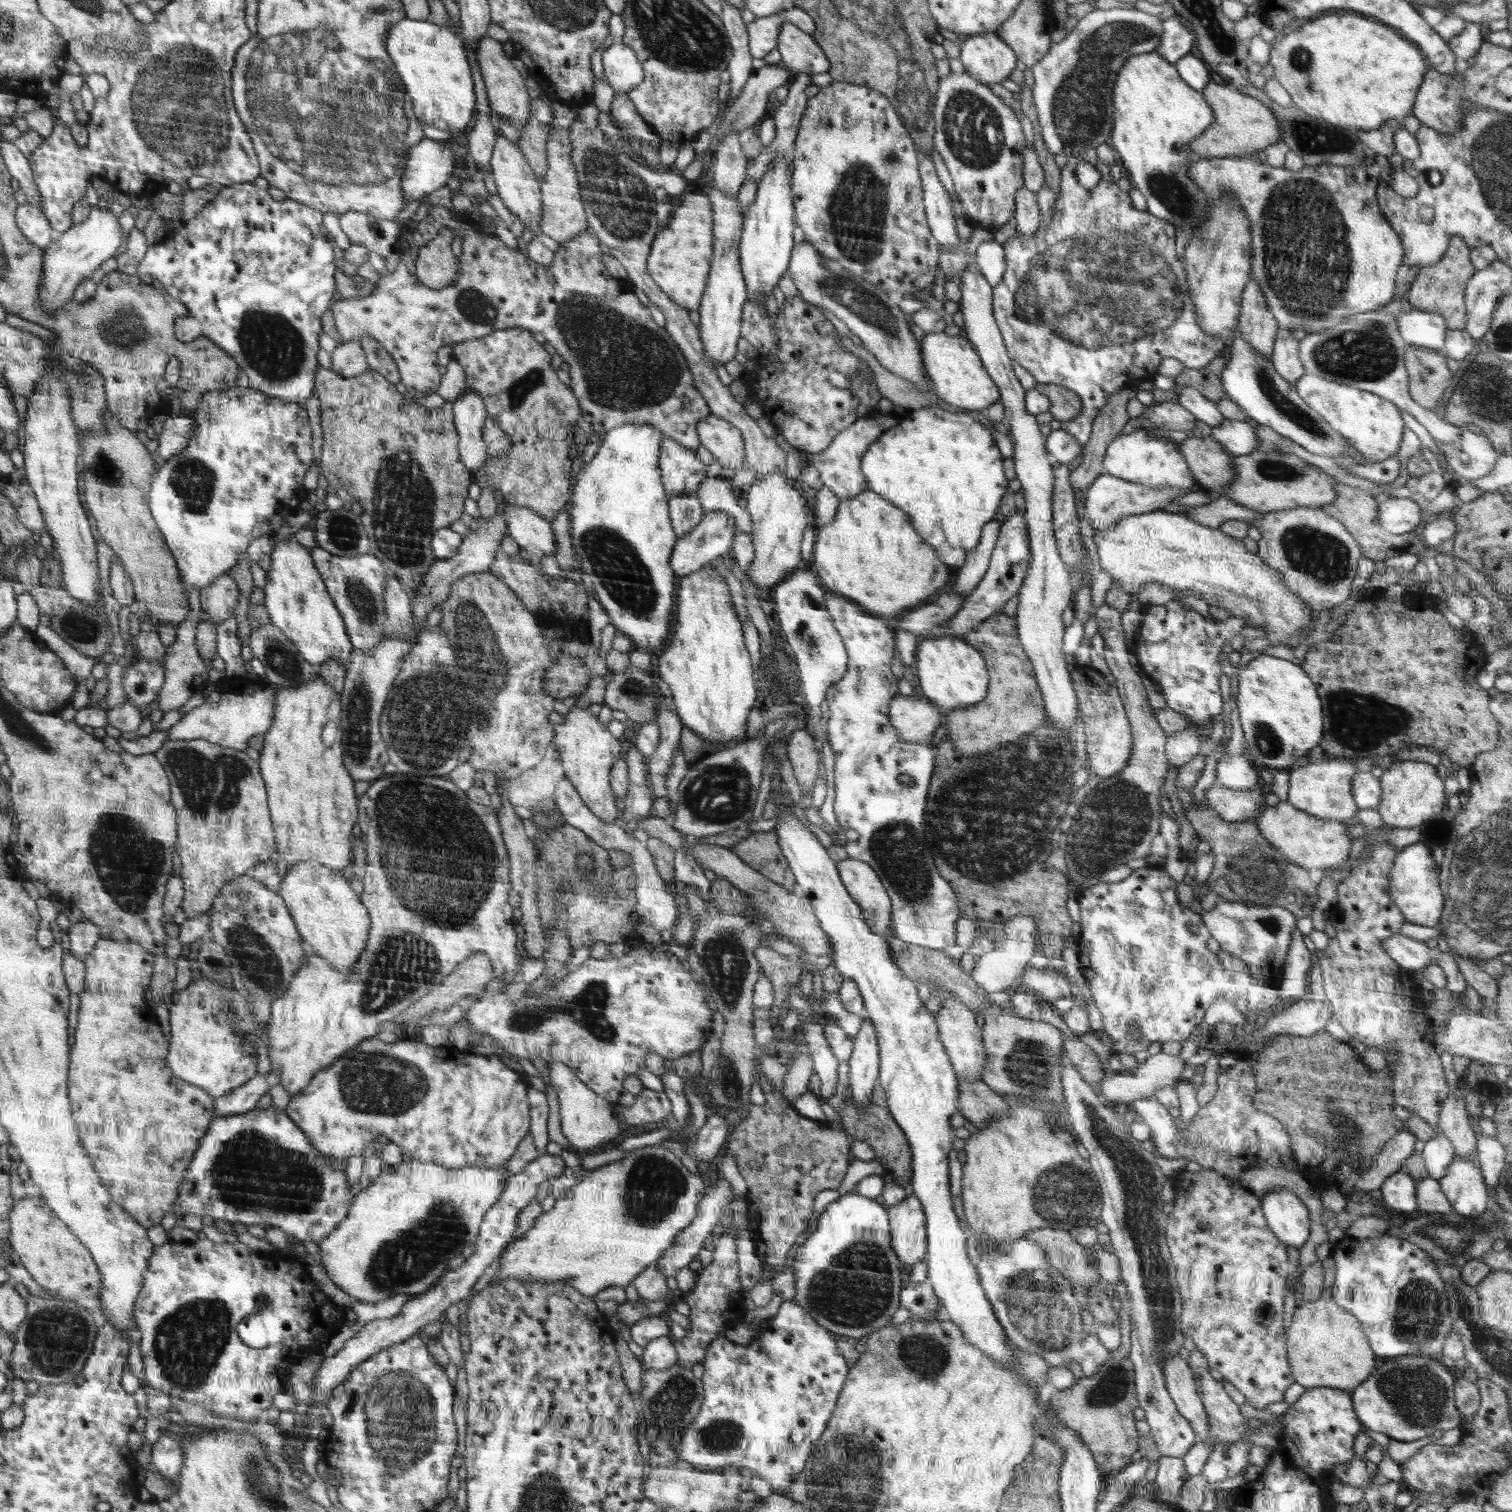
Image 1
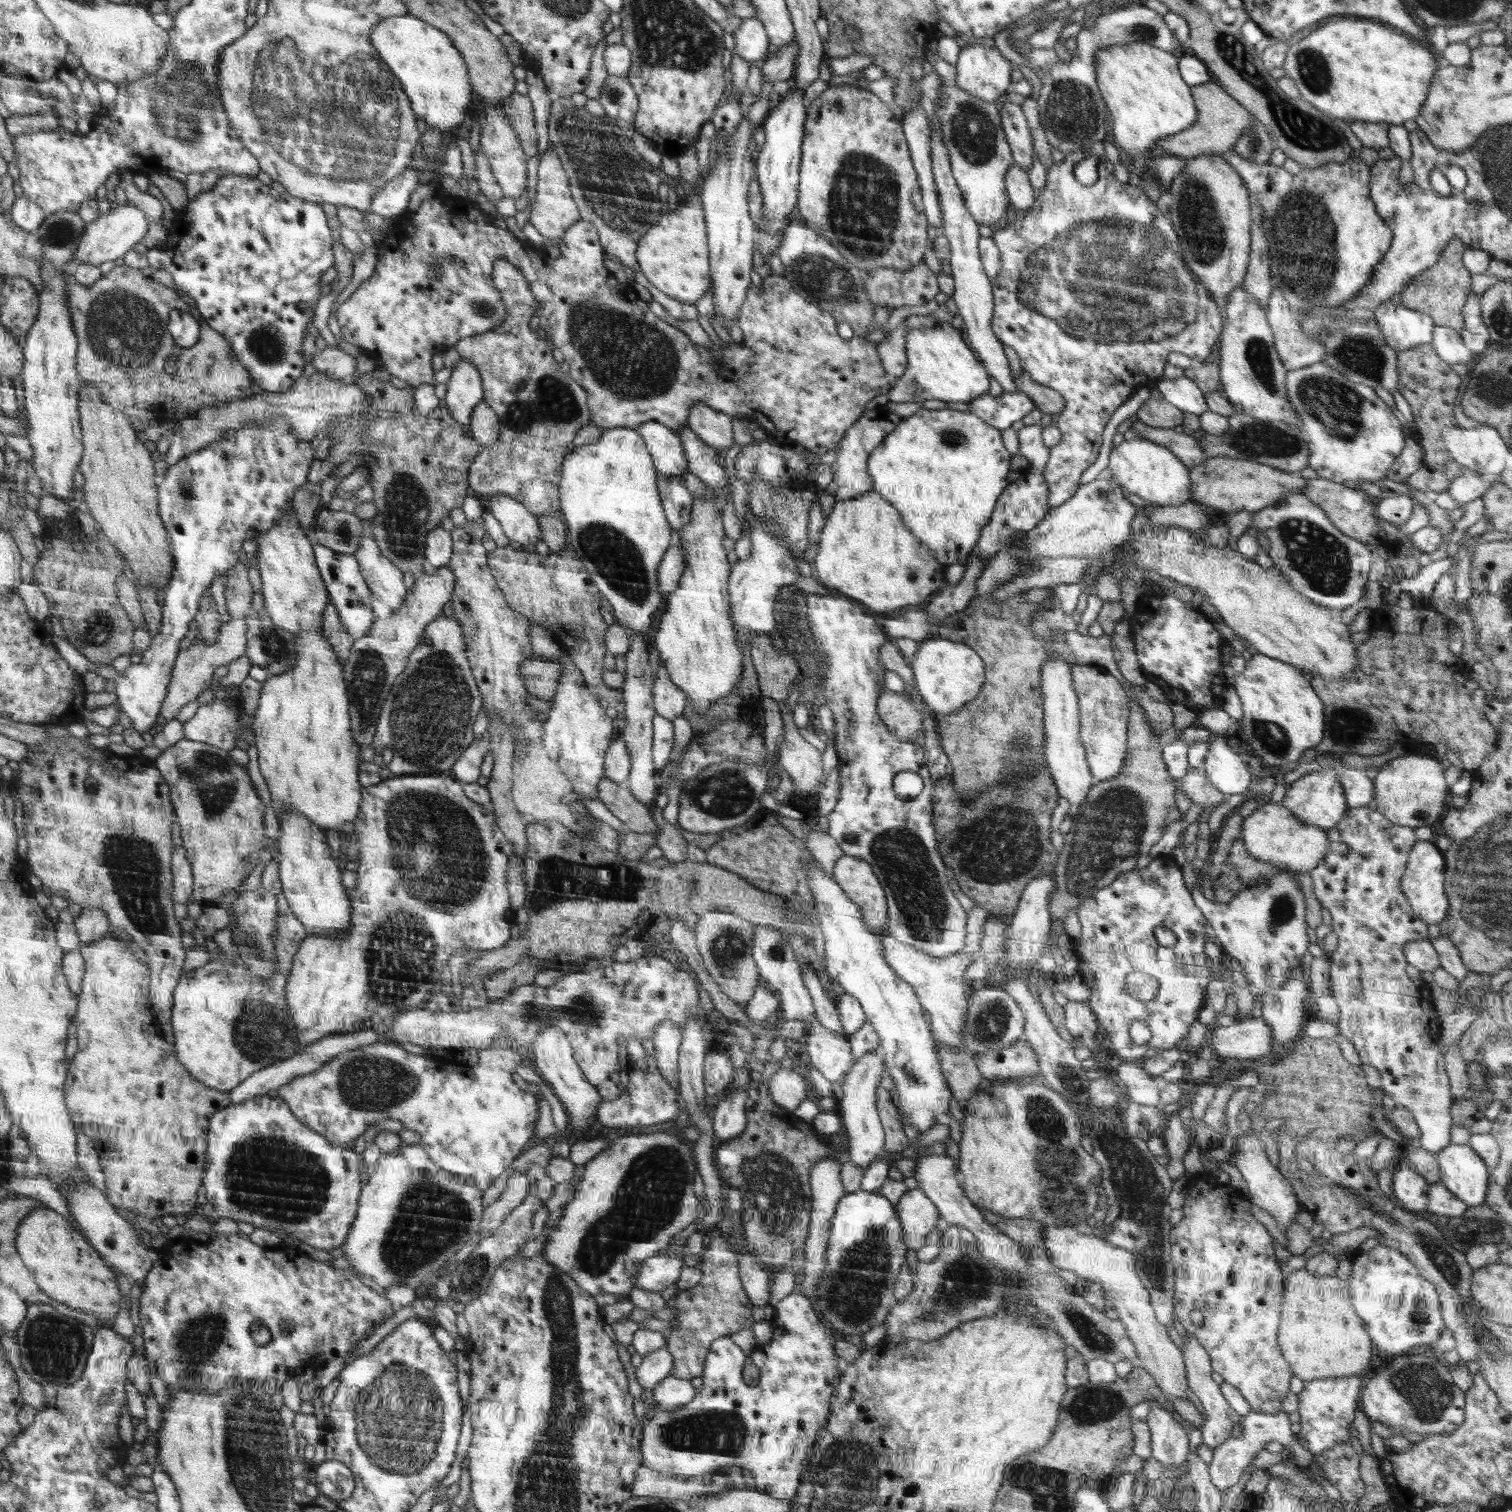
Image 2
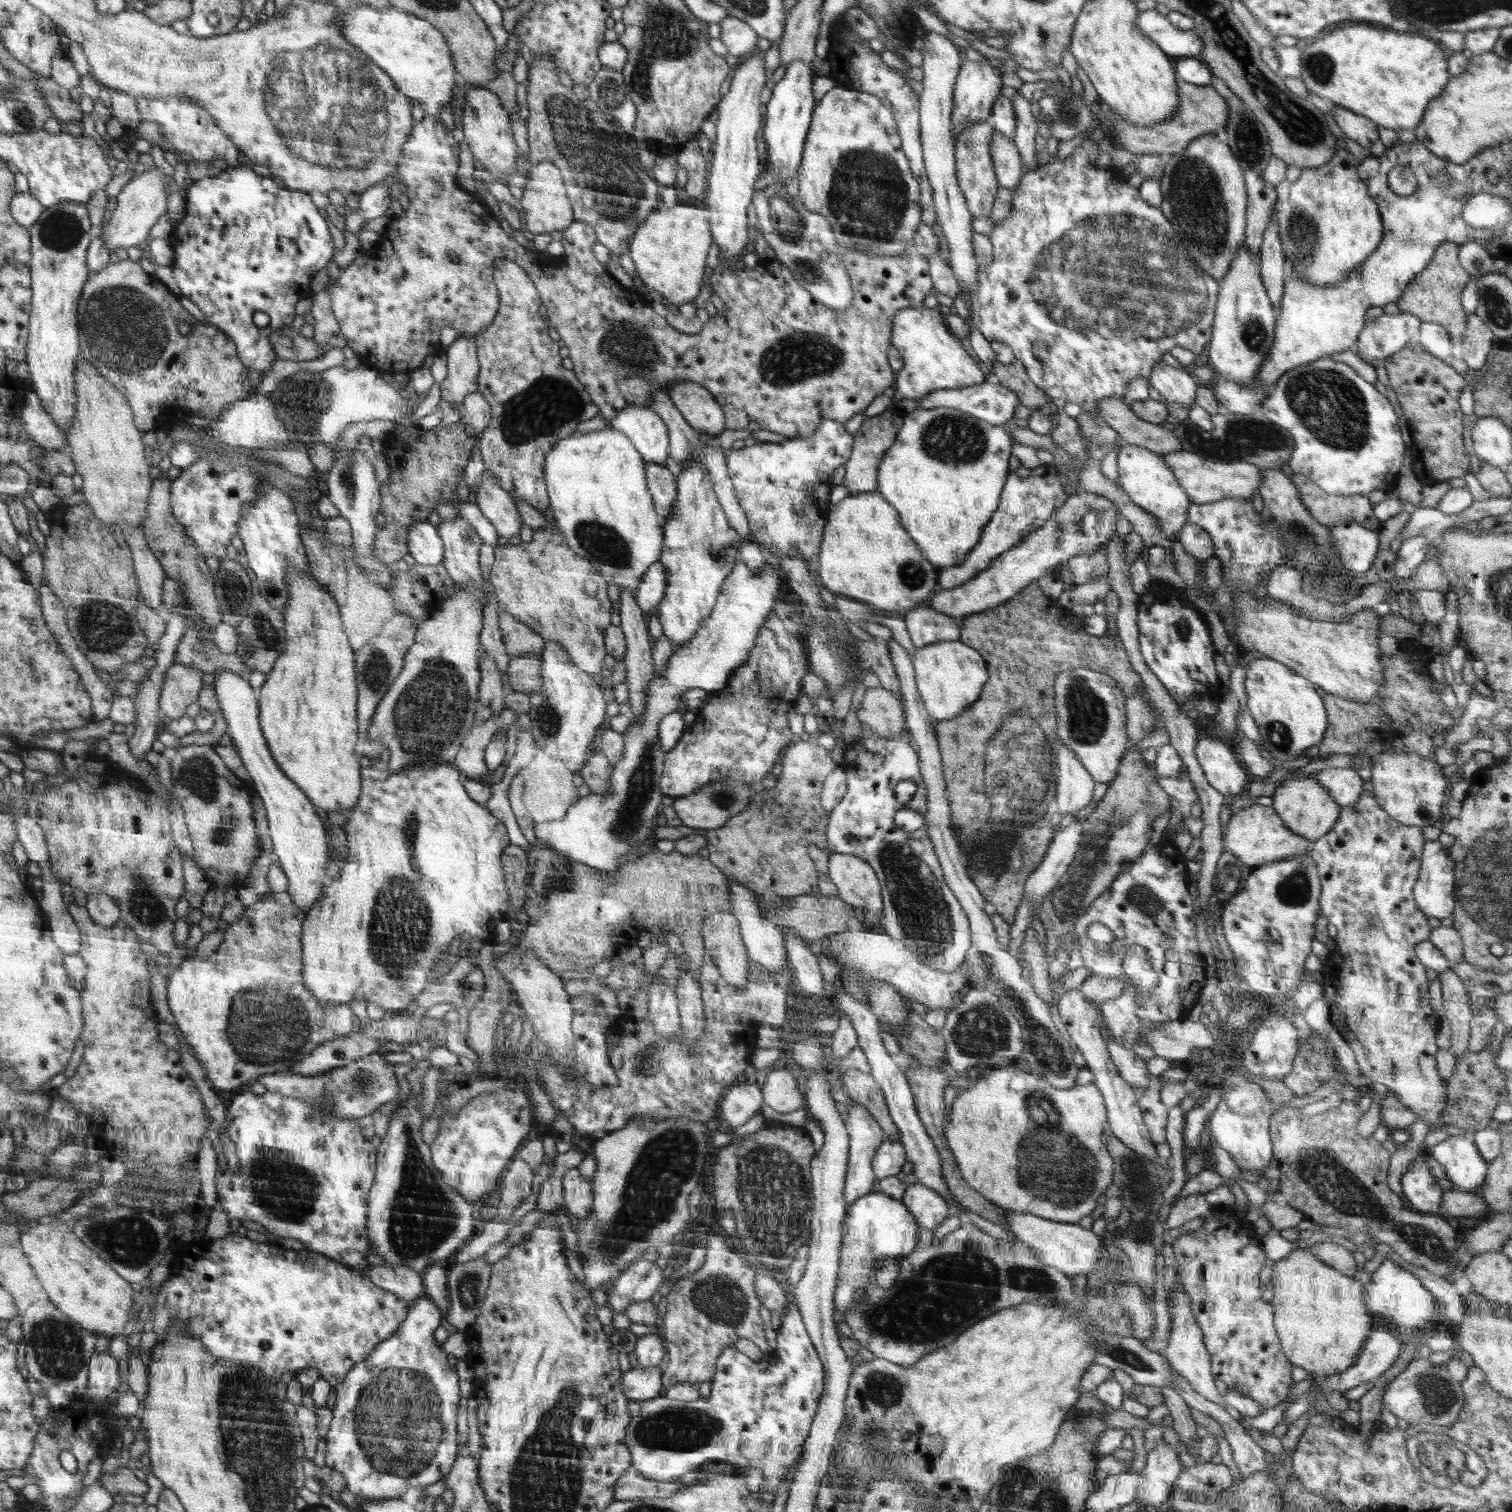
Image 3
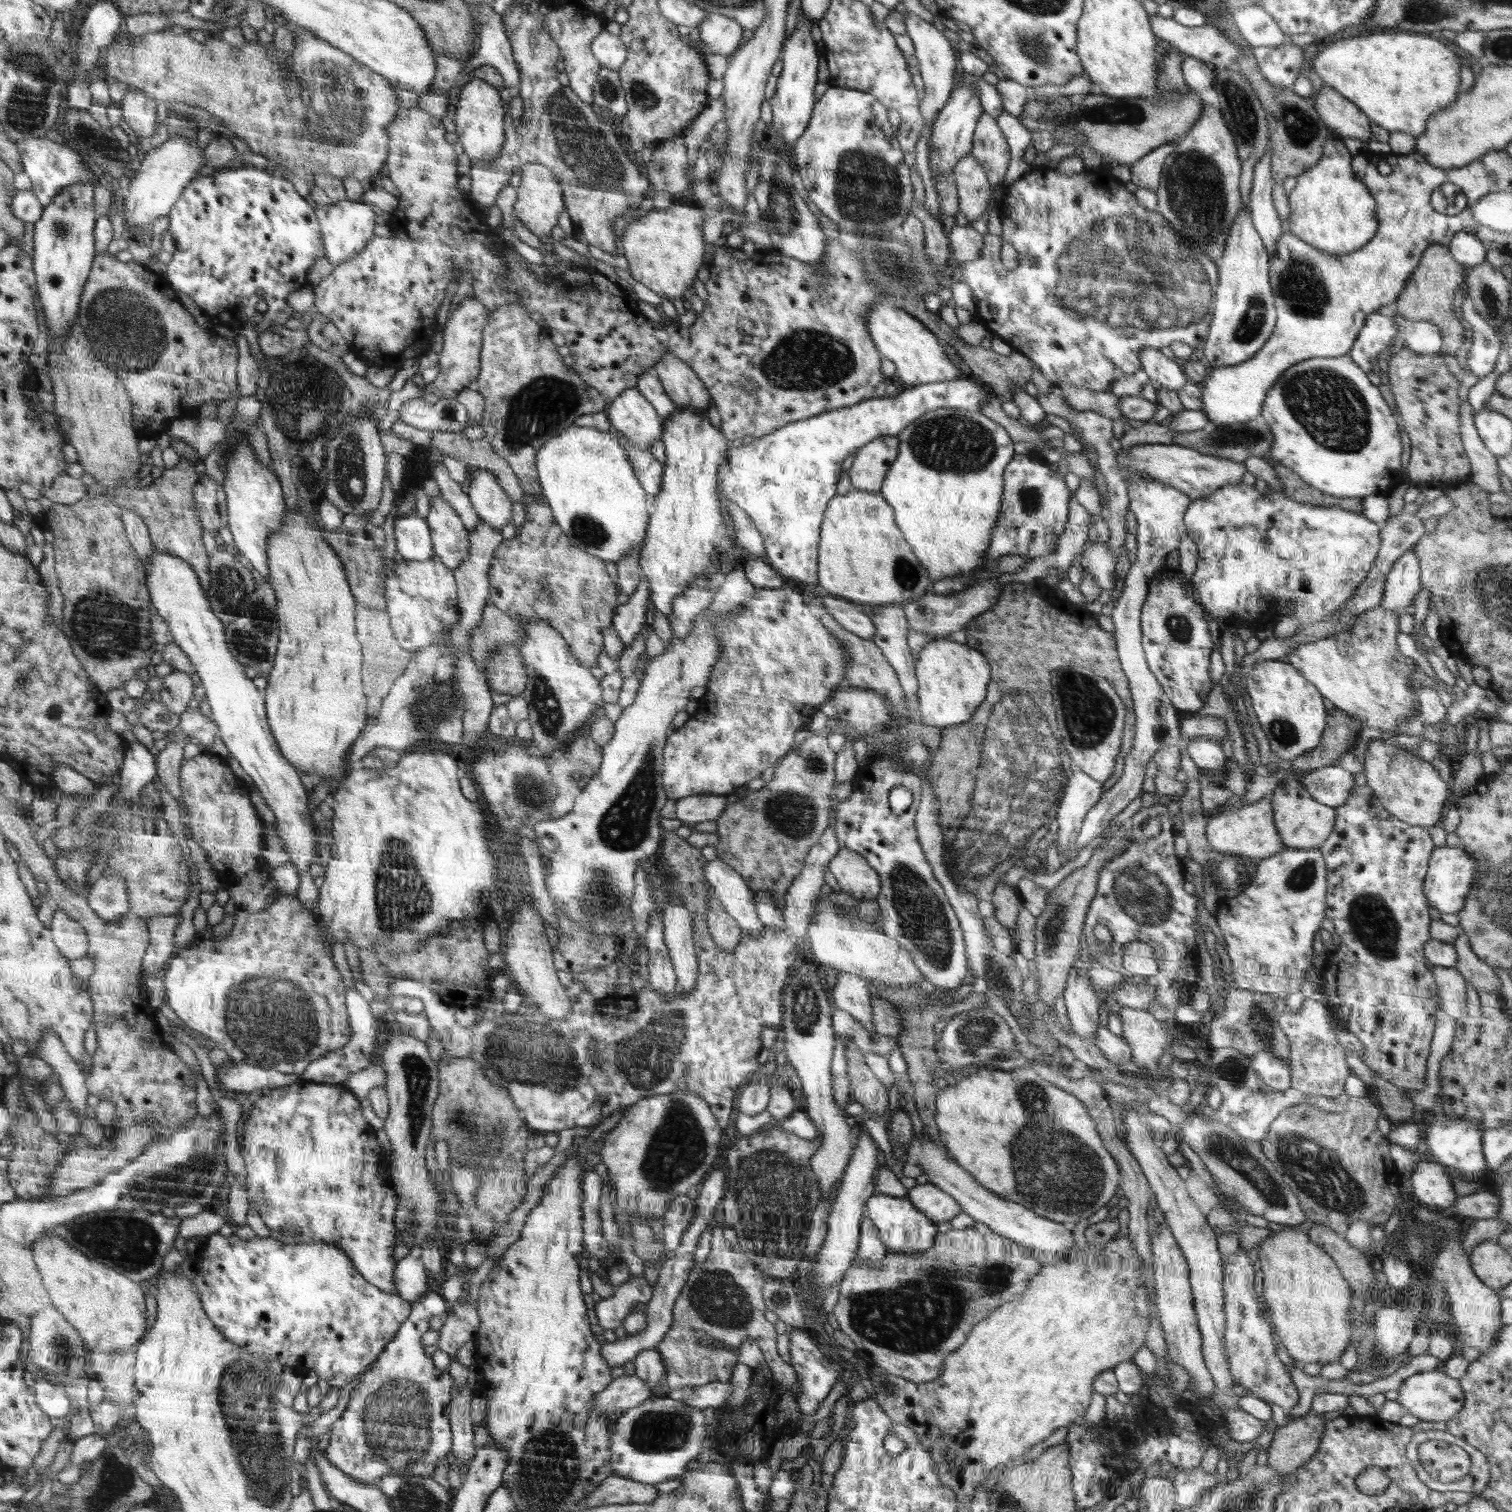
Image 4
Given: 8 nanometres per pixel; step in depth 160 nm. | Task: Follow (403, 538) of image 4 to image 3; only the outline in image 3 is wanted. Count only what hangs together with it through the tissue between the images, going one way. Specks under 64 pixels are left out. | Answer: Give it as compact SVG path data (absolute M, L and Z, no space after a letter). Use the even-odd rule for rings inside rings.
M417 522L408 534L410 554L417 564L436 566L444 562L444 543L436 527L429 522Z

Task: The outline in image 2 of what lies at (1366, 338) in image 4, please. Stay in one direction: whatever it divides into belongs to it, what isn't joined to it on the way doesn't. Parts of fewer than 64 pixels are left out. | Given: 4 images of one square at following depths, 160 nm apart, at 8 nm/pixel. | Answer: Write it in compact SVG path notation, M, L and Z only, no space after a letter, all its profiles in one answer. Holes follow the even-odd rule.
M1391 301L1380 303L1373 312L1379 331L1392 350L1405 351L1432 340L1435 324L1429 314Z

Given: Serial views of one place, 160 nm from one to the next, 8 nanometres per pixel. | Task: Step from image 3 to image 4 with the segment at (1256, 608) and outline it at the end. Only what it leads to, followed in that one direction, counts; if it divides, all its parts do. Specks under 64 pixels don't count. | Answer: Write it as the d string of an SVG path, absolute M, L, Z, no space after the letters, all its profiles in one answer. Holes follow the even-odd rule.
M1381 606L1374 607L1360 614L1349 632L1336 634L1316 642L1304 642L1291 650L1287 657L1290 664L1300 671L1308 682L1316 686L1320 695L1328 698L1338 709L1342 709L1349 717L1359 720L1369 728L1378 728L1384 732L1394 732L1404 722L1415 718L1420 713L1418 694L1420 687L1412 679L1412 672L1417 664L1412 658L1402 655L1396 645L1398 615Z

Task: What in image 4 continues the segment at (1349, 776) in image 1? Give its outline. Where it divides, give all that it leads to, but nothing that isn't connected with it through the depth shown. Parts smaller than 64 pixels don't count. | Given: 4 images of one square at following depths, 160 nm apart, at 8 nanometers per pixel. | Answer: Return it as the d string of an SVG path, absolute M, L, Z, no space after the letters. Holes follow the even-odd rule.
M1296 778L1282 779L1270 793L1277 833L1286 849L1318 849L1330 836L1335 825L1336 813L1331 806L1316 802Z

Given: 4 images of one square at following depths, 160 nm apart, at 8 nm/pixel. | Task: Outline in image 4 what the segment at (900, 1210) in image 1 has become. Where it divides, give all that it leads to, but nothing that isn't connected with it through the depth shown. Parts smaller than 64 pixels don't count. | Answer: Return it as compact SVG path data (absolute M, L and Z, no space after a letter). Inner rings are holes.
M912 1183L908 1187L906 1198L934 1222L951 1221L961 1212L961 1205L957 1199L929 1183L924 1185Z

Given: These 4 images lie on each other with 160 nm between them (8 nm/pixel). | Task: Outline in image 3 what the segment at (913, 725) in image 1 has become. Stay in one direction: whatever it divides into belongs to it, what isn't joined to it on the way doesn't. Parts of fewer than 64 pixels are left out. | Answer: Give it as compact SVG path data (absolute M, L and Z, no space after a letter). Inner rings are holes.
M884 688L866 690L862 707L856 710L856 718L868 730L884 738L901 736L904 730L904 710L896 693Z

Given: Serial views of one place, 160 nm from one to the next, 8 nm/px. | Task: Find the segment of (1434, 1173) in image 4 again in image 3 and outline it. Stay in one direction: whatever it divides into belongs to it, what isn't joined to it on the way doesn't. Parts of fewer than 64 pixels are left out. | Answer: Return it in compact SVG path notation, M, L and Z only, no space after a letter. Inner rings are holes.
M1423 1157L1416 1158L1401 1180L1403 1189L1400 1195L1409 1208L1422 1213L1438 1213L1443 1192L1430 1174L1430 1167L1426 1166Z

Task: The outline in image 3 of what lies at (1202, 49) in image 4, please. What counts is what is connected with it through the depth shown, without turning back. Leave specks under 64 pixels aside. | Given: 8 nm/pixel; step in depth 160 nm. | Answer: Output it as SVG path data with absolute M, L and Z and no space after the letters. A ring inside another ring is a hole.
M1156 10L1138 12L1135 25L1167 55L1200 57L1203 42L1194 28L1184 30L1174 26L1168 17L1158 14Z

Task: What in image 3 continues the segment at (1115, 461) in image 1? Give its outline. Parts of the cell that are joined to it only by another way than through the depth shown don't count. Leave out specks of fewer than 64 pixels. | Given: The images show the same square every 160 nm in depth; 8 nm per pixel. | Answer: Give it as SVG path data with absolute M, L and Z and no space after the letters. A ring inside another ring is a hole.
M1124 443L1119 450L1117 465L1120 487L1136 506L1139 506L1157 520L1157 525L1161 528L1161 534L1165 534L1170 542L1188 523L1187 512L1192 502L1178 484L1174 472L1165 462L1163 456L1158 453L1148 451L1142 446Z

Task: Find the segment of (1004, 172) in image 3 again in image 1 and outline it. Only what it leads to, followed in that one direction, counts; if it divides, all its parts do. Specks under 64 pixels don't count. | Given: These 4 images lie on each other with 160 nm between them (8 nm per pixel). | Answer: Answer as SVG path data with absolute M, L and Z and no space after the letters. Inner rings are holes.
M1026 187L1018 189L1015 194L1015 205L1014 219L1017 222L1017 232L1024 236L1032 236L1042 221L1035 194Z

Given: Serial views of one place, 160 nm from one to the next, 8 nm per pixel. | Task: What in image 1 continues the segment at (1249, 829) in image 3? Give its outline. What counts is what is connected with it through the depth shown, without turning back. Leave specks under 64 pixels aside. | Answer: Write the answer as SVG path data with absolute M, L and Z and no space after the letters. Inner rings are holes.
M1287 800L1275 806L1266 806L1254 819L1261 835L1281 852L1290 862L1308 871L1321 869L1325 872L1341 866L1349 857L1354 838L1349 835L1344 821L1316 818L1294 808Z

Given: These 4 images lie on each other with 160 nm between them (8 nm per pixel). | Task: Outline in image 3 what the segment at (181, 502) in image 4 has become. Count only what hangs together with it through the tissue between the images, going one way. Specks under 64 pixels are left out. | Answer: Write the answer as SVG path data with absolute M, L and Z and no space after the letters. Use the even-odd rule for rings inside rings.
M162 473L154 480L152 493L149 495L147 506L148 520L144 522L144 538L149 550L160 562L168 579L177 579L185 587L185 593L189 600L190 608L201 615L201 619L210 626L216 627L221 623L222 615L220 603L215 595L213 574L200 552L196 550L193 540L185 533L182 523L173 515L171 505L170 482Z

